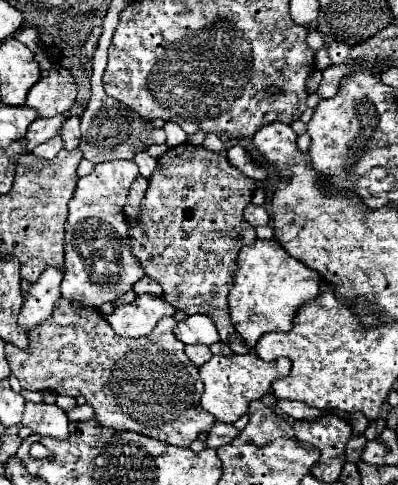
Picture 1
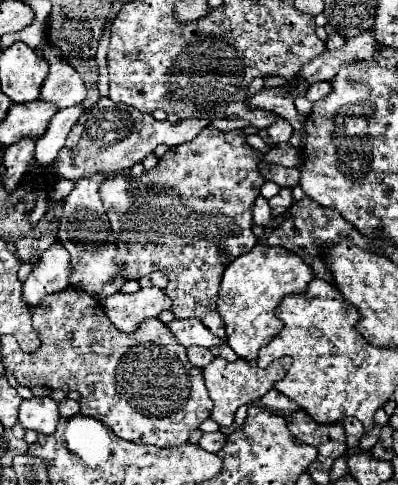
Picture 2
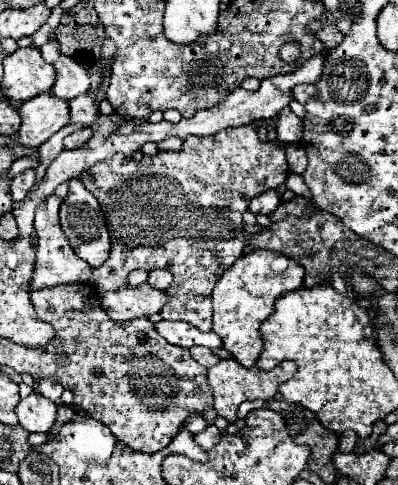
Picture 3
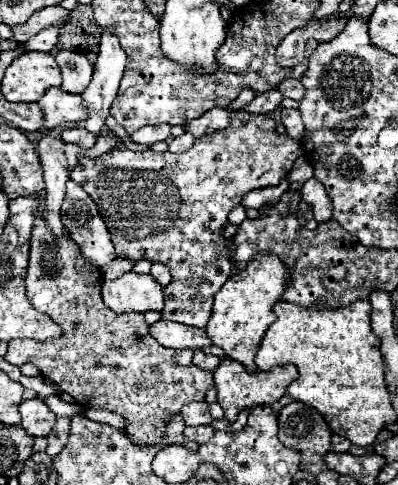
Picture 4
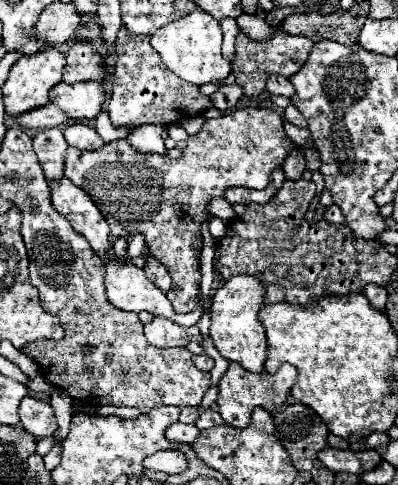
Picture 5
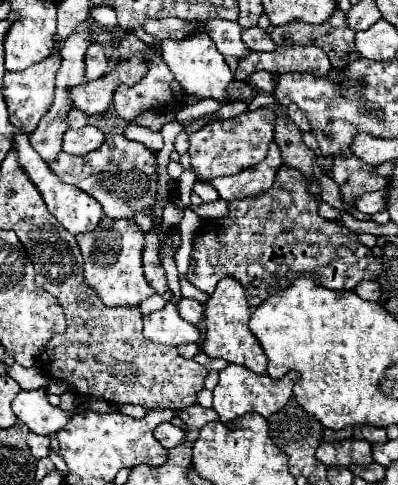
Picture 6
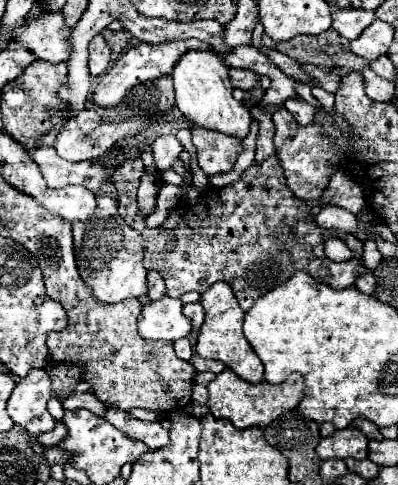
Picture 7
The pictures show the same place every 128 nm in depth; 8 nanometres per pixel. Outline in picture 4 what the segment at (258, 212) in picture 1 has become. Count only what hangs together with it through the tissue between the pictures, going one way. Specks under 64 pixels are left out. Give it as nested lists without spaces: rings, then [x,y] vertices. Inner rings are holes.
[[[286,178],[280,180],[280,184],[276,188],[260,188],[260,190],[254,190],[254,192],[248,192],[242,200],[242,206],[244,208],[262,208],[262,206],[272,206],[272,204],[278,204],[280,196],[286,192],[290,184],[286,182]]]

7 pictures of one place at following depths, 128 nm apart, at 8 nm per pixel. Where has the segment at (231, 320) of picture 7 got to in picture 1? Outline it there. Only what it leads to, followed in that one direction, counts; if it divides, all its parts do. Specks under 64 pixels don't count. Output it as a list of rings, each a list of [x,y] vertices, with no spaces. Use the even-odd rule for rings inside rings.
[[[254,240],[238,254],[238,272],[228,294],[230,318],[242,340],[254,348],[266,332],[288,332],[294,328],[294,316],[300,304],[320,296],[322,278],[296,258],[292,258],[276,240]]]

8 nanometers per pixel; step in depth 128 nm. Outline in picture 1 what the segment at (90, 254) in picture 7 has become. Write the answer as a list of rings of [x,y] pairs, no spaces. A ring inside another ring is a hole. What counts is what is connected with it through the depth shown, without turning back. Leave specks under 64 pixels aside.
[[[146,294],[146,296],[138,296],[128,306],[118,306],[114,314],[108,316],[108,322],[118,336],[140,338],[140,336],[148,336],[158,320],[174,314],[176,308],[172,308],[172,304],[168,304],[164,298],[154,298]]]

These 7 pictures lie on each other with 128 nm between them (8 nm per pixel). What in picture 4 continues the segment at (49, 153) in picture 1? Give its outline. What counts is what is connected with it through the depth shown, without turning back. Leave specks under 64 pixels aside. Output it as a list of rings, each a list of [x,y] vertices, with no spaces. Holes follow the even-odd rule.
[[[104,32],[98,60],[94,64],[92,82],[80,94],[84,110],[88,112],[88,118],[84,120],[84,128],[96,136],[100,134],[104,120],[108,116],[110,104],[116,98],[124,66],[126,66],[126,54],[118,44],[118,38],[110,32]]]

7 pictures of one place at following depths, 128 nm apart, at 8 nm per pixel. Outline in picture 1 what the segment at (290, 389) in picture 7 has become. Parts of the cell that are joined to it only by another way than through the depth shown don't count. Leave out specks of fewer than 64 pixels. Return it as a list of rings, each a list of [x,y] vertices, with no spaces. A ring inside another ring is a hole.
[[[232,354],[232,356],[212,356],[204,366],[200,366],[200,378],[204,382],[202,394],[202,408],[210,412],[220,422],[236,422],[246,410],[252,400],[262,398],[268,390],[272,380],[284,378],[290,372],[288,358],[276,358],[272,362],[260,360],[256,354]]]

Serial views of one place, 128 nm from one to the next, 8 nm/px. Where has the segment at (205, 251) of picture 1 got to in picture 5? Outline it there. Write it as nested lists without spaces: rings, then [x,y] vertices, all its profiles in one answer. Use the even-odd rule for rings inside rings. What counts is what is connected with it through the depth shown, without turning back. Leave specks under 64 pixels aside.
[[[240,108],[222,118],[206,120],[202,130],[196,136],[188,138],[188,146],[176,160],[164,154],[138,152],[130,148],[126,140],[118,140],[108,142],[94,152],[68,148],[64,176],[72,180],[78,188],[82,188],[100,208],[102,216],[110,224],[112,236],[126,240],[132,238],[134,234],[144,236],[150,254],[156,260],[160,260],[172,276],[172,288],[166,292],[166,296],[172,302],[174,312],[188,314],[198,306],[198,292],[202,280],[200,254],[204,244],[200,226],[212,220],[208,204],[214,198],[224,198],[224,192],[234,186],[266,188],[266,184],[272,178],[272,172],[284,164],[288,152],[292,152],[294,148],[296,148],[294,142],[286,138],[286,132],[282,128],[282,116],[274,108]]]

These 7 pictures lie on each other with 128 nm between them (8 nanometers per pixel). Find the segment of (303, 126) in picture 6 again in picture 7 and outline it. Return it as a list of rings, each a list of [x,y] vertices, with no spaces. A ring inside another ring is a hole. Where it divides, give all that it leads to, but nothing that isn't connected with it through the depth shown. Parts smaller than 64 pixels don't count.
[[[286,100],[286,102],[284,102],[284,106],[286,106],[286,110],[296,118],[296,122],[298,122],[298,124],[302,124],[302,126],[308,126],[308,124],[314,120],[316,110],[314,110],[314,106],[310,106],[310,104],[306,104],[306,102]]]

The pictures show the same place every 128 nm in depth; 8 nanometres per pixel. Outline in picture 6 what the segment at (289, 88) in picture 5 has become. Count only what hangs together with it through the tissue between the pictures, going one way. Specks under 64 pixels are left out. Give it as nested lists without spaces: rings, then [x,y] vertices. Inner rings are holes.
[[[254,72],[248,82],[252,86],[260,88],[262,92],[268,92],[268,94],[272,94],[274,92],[274,86],[276,86],[276,78],[270,72]]]

